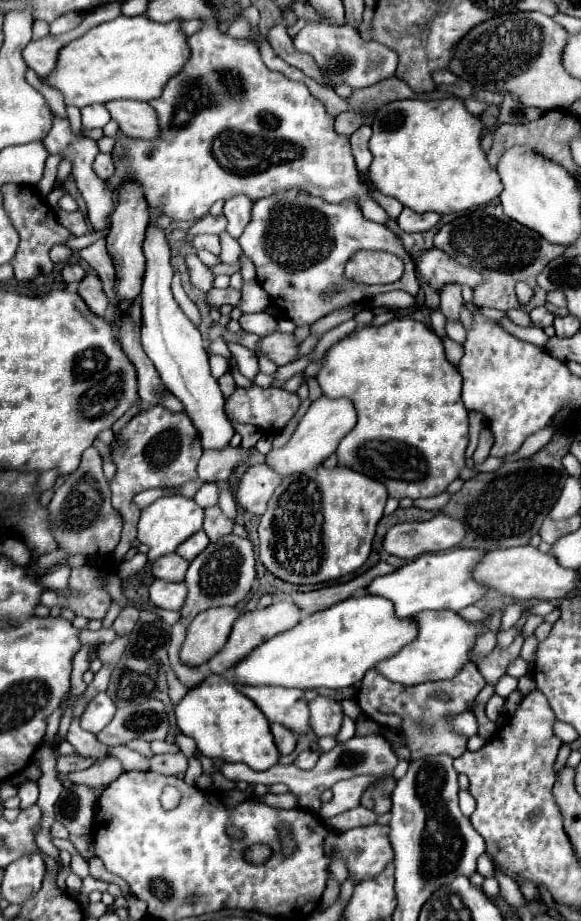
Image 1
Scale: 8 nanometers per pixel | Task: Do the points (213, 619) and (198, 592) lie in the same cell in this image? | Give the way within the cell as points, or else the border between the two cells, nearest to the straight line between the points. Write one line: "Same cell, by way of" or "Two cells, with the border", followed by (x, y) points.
Two cells, with the border (184, 665), (178, 660), (178, 650), (181, 648), (186, 628), (191, 624), (191, 621), (199, 613), (209, 609), (239, 607)

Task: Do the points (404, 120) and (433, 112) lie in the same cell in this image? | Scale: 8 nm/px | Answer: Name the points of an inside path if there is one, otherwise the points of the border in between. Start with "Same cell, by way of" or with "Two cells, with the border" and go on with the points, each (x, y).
Same cell, by way of (419, 117)

